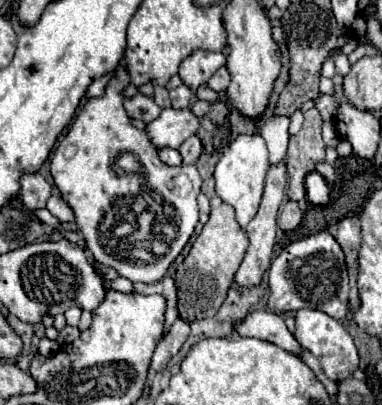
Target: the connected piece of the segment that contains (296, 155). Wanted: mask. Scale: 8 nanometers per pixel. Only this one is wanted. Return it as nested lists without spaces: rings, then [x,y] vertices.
[[[316,108],[304,112],[302,130],[290,138],[286,166],[290,174],[288,198],[298,202],[306,196],[304,178],[316,166],[316,162],[324,160],[324,142],[322,142],[322,118]]]

